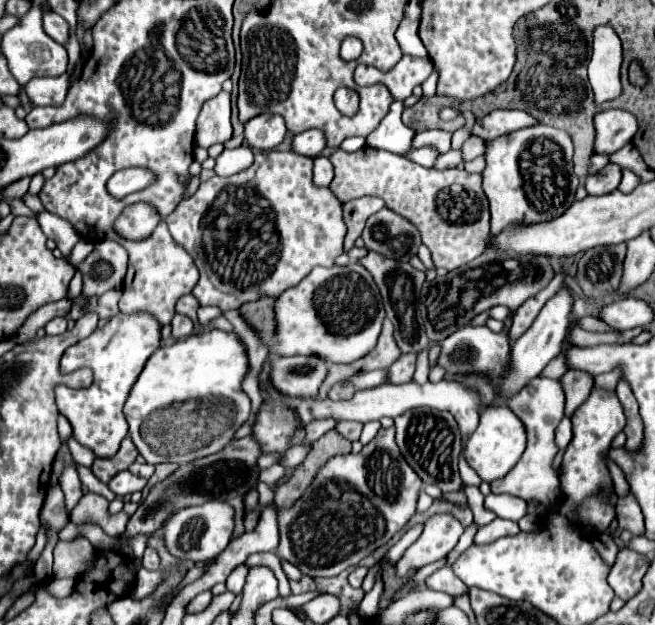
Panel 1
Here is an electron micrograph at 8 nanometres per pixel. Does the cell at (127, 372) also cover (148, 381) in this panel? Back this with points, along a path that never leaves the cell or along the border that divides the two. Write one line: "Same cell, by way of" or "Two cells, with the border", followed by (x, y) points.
Two cells, with the border (124, 414), (123, 408), (130, 396), (134, 383), (138, 380), (152, 353), (159, 349), (159, 346), (163, 345)

